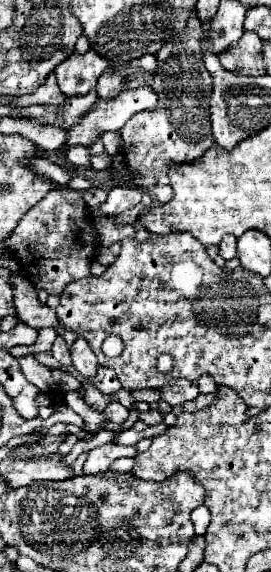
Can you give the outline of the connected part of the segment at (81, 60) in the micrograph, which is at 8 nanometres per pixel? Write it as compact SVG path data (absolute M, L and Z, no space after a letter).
M88 50L86 54L70 54L70 60L58 64L54 74L66 96L82 96L96 86L108 66L110 60L98 56L94 50Z

